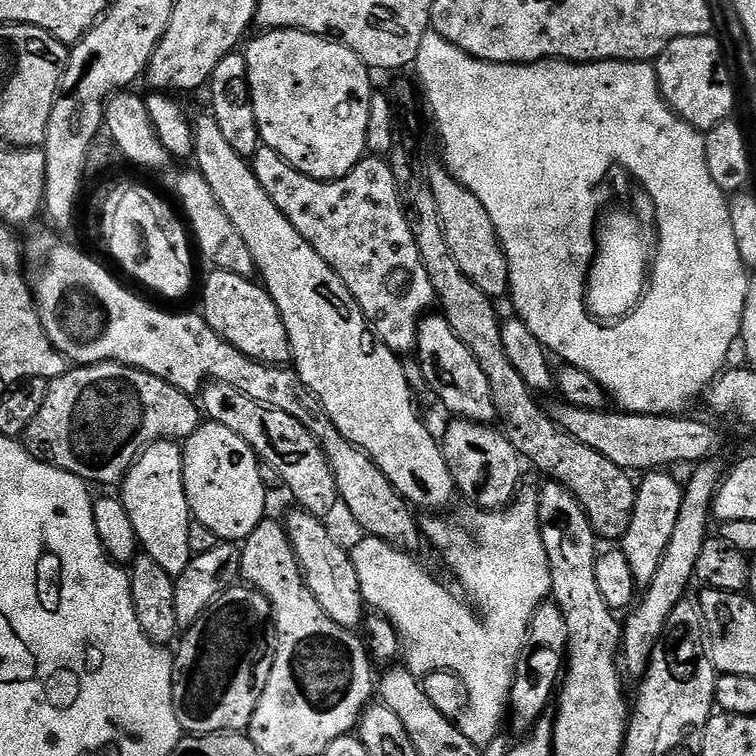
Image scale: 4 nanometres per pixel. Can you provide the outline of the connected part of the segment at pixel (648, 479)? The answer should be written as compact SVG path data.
M653 470L639 481L633 518L622 539L622 551L630 562L630 570L634 570L637 585L644 590L654 582L654 574L658 574L658 562L662 562L662 554L666 554L666 546L670 546L670 538L682 510L684 484L676 481L672 474L668 470Z

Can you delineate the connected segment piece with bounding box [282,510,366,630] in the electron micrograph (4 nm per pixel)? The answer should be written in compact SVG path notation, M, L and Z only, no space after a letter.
M295 510L288 517L283 517L282 523L288 536L292 539L294 554L298 558L300 568L304 571L304 578L308 582L308 589L314 594L318 606L326 610L326 614L338 626L349 630L363 625L366 620L366 605L362 586L358 582L358 570L354 570L354 562L347 547L343 548L332 537L332 532L327 528L321 517L312 512Z

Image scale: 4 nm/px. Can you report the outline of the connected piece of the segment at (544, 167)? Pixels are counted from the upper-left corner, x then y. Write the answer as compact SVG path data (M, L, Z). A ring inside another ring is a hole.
M430 30L422 38L422 46L418 46L418 58L414 65L414 72L420 75L420 84L424 87L424 96L428 99L429 106L432 107L433 118L436 119L436 132L440 135L441 146L444 147L443 167L447 168L449 174L458 183L466 186L476 195L478 202L482 202L482 206L486 206L486 214L490 214L490 222L494 222L494 230L498 234L500 245L504 247L504 253L508 259L508 287L510 289L510 301L512 300L513 306L516 307L515 315L527 326L530 334L534 334L534 338L538 338L538 342L548 349L549 353L564 352L564 357L562 357L563 363L573 364L582 370L586 370L586 374L590 374L590 378L594 378L594 382L602 385L615 403L616 400L620 403L617 405L623 411L641 412L643 416L671 416L683 413L685 411L684 407L700 391L701 395L711 385L712 381L721 372L725 371L726 365L729 363L729 361L727 362L728 355L732 352L732 343L737 343L740 334L742 310L746 306L749 281L746 279L746 275L744 276L746 265L742 254L738 252L738 242L734 238L734 226L730 222L729 197L717 186L714 178L710 178L710 170L706 166L704 136L700 129L686 123L664 101L664 95L660 92L660 83L656 77L655 67L651 63L638 60L599 60L593 64L573 64L570 60L542 60L539 64L491 64L466 54L461 48L446 42L446 38L442 38L439 34ZM620 160L624 160L624 164L628 164L628 168L632 168L632 172L636 172L636 176L640 176L640 180L644 180L644 184L648 184L648 188L652 188L652 196L656 196L656 204L660 204L660 228L664 228L664 252L660 252L660 268L656 268L656 284L642 284L642 280L644 280L642 278L644 264L638 264L638 262L644 262L644 254L642 254L642 248L640 248L640 228L638 228L636 218L628 210L628 200L632 200L636 196L634 194L636 188L632 188L632 184L628 184L624 180L624 176L620 174Z

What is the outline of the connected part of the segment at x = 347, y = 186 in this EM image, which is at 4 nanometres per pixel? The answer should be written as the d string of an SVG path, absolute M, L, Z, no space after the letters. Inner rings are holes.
M259 147L250 163L258 182L262 182L262 190L274 198L274 206L290 218L290 226L322 254L322 258L342 278L346 290L358 302L364 317L376 337L384 345L397 354L415 353L416 335L420 330L420 322L425 319L428 307L437 303L435 288L430 282L430 274L426 274L426 266L422 262L422 254L418 254L418 242L414 234L410 234L410 226L406 222L404 207L398 194L396 179L392 173L392 165L384 158L365 158L350 170L341 180L315 180L290 166L274 150Z

